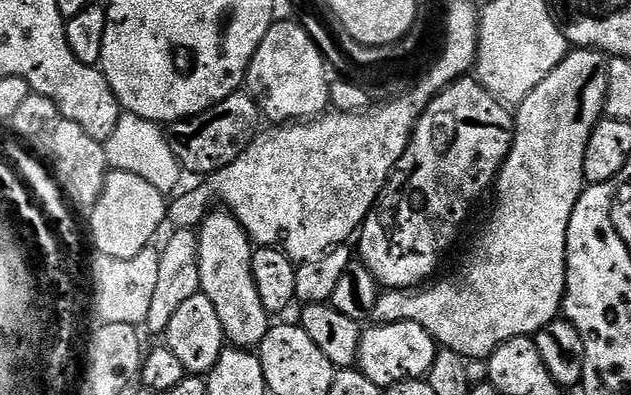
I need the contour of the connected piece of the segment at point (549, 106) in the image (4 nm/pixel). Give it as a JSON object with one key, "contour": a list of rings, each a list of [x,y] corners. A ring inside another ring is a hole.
{"contour":[[[575,49],[568,52],[561,64],[553,67],[553,71],[549,71],[549,75],[545,79],[541,79],[541,83],[537,83],[537,87],[533,87],[533,91],[529,91],[527,98],[514,110],[515,138],[511,144],[507,161],[500,167],[499,176],[495,178],[493,186],[495,210],[491,213],[491,222],[487,225],[487,233],[481,234],[476,239],[475,246],[471,249],[471,258],[460,267],[459,274],[456,277],[449,278],[448,281],[436,280],[426,287],[389,289],[380,292],[377,299],[377,307],[373,307],[371,312],[371,321],[374,324],[388,325],[389,323],[412,321],[421,327],[425,327],[425,331],[429,331],[431,338],[442,348],[453,351],[465,359],[486,359],[494,353],[498,345],[503,345],[514,337],[531,337],[536,333],[540,333],[549,322],[556,320],[560,316],[563,307],[563,293],[567,289],[567,232],[569,231],[569,219],[573,215],[573,207],[577,207],[579,196],[585,188],[583,172],[585,171],[585,147],[589,147],[589,135],[594,131],[596,123],[601,120],[605,113],[607,71],[608,66],[605,64],[604,54],[593,49]]]}

